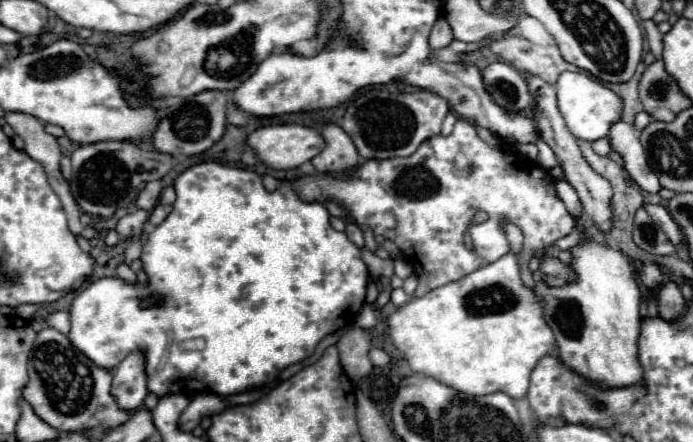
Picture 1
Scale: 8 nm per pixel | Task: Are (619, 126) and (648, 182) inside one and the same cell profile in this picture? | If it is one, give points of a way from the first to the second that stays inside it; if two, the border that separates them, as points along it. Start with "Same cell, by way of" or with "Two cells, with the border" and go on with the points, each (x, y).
Same cell, by way of (632, 154)

